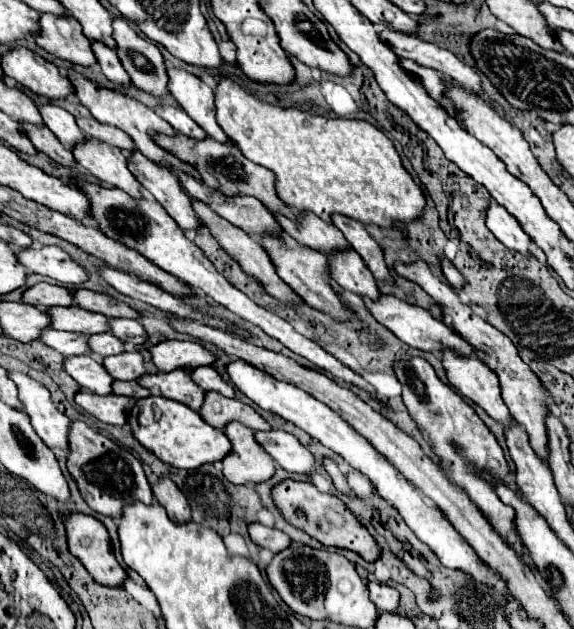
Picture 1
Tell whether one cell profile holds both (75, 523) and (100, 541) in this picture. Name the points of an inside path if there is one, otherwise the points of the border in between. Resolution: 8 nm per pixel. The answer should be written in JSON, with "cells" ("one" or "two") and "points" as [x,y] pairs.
{"cells":"one","points":[[90,532]]}

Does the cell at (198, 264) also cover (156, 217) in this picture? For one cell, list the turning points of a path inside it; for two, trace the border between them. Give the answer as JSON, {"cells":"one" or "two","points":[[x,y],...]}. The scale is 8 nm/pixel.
{"cells":"one","points":[[196,266],[169,230]]}

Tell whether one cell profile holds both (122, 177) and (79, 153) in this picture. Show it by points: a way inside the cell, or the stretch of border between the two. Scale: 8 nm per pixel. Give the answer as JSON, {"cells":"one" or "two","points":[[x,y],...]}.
{"cells":"one","points":[[101,162]]}

